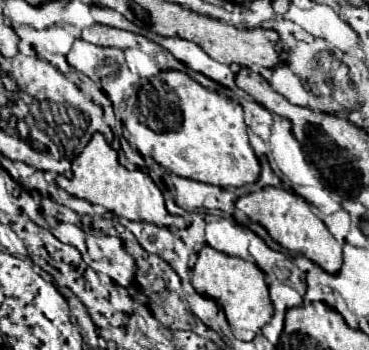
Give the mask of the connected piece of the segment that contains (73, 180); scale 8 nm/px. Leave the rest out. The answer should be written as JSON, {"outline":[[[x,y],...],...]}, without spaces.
{"outline":[[[94,135],[88,147],[74,159],[72,163],[72,177],[66,179],[65,175],[58,175],[56,183],[66,189],[70,195],[90,201],[92,205],[100,205],[106,211],[116,213],[118,217],[130,219],[130,221],[146,221],[156,227],[168,227],[168,229],[184,229],[188,227],[188,221],[184,217],[170,215],[164,207],[164,195],[158,189],[158,185],[140,169],[124,169],[118,163],[118,153],[106,143],[102,135]]]}

